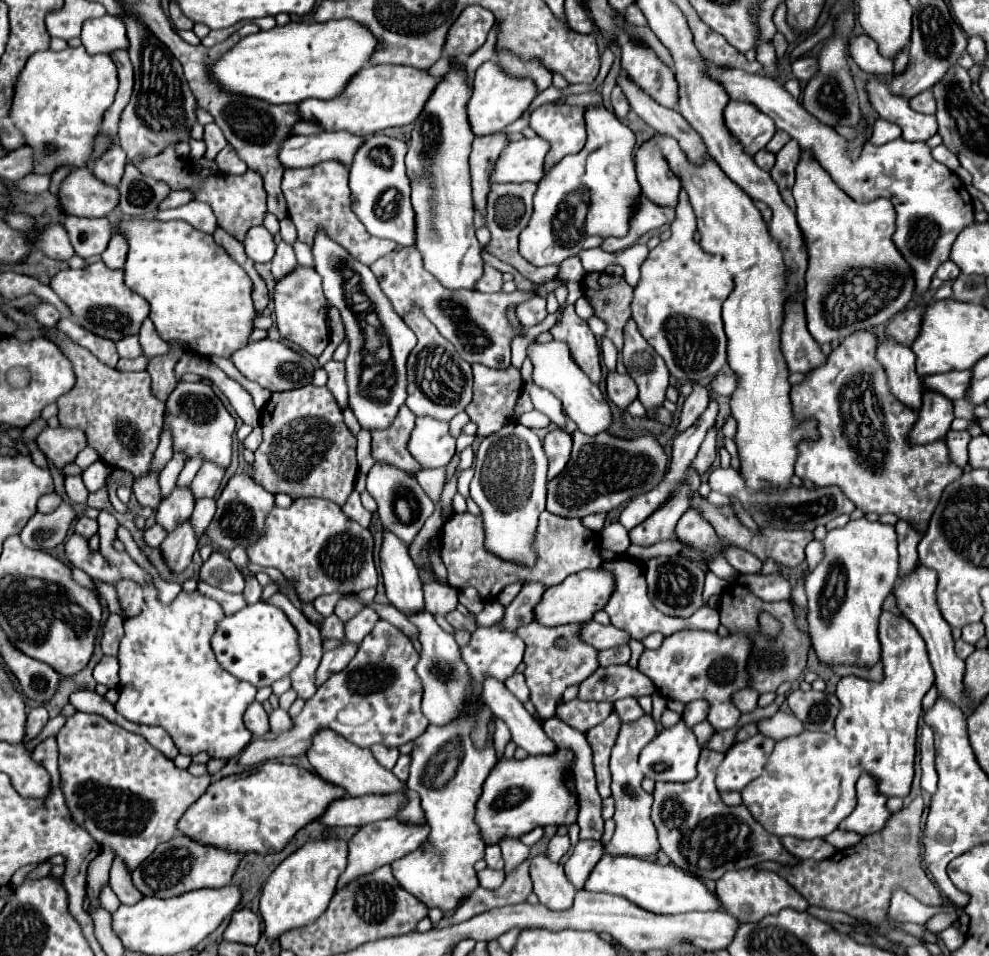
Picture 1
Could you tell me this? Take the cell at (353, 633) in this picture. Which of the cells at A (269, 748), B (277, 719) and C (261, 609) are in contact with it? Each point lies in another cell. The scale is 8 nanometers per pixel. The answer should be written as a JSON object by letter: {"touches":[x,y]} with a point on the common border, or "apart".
{"A":{"touches":[369,632]},"B":"apart","C":"apart"}

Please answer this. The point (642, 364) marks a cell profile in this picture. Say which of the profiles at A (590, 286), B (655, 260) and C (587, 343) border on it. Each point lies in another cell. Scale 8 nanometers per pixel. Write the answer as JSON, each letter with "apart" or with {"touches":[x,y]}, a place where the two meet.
{"A":{"touches":[623,346]},"B":{"touches":[652,346]},"C":"apart"}

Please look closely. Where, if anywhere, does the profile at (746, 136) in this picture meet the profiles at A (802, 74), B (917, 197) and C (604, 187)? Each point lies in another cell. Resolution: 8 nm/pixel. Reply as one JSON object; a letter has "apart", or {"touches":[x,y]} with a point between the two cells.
{"A":"apart","B":{"touches":[759,109]},"C":"apart"}

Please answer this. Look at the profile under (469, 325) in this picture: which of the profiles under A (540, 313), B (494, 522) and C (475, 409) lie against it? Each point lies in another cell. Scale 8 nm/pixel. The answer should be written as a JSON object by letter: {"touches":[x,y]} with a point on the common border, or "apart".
{"A":{"touches":[524,301]},"B":"apart","C":{"touches":[491,367]}}

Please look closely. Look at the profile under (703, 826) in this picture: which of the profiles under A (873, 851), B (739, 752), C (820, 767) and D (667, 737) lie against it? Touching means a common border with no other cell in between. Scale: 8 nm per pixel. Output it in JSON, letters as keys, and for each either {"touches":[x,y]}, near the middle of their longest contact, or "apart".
{"A":{"touches":[778,862]},"B":{"touches":[715,774]},"C":{"touches":[759,822]},"D":{"touches":[689,780]}}

